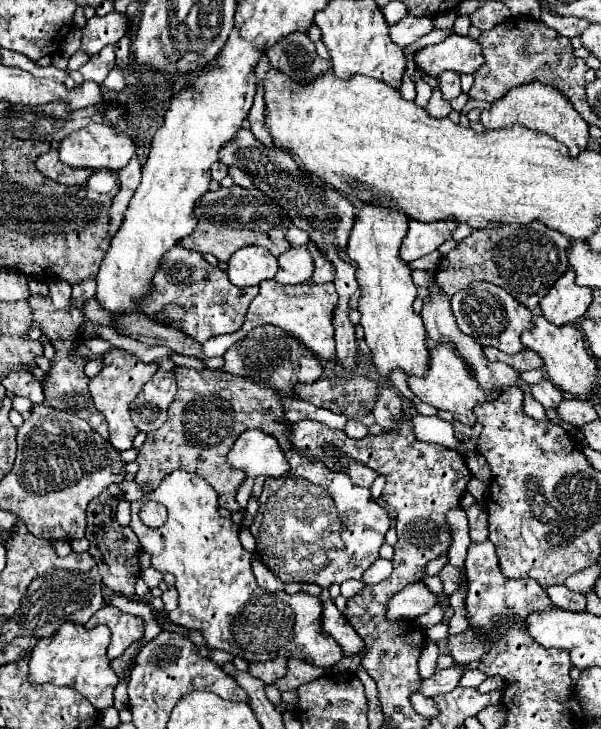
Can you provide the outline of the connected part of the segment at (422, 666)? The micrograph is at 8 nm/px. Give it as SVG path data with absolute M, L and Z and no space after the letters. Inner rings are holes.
M427 641L423 653L421 653L421 659L419 659L419 671L421 671L421 677L427 679L435 673L435 661L437 661L437 655L439 655L439 649L433 641Z

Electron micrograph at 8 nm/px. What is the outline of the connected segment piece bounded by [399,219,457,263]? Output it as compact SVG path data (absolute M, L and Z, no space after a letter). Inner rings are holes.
M409 219L409 231L403 239L399 257L405 263L411 263L411 261L435 251L439 245L443 245L447 239L451 239L455 227L457 227L455 221L419 223L415 219Z

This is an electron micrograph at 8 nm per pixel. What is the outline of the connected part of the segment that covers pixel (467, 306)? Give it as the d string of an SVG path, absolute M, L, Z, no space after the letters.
M483 281L471 283L467 285L467 289L461 289L451 297L451 309L459 329L465 335L475 337L479 345L483 347L491 345L509 355L525 349L521 343L521 333L533 327L533 313L525 305L521 305L515 297L511 297L505 289L493 283L483 283Z

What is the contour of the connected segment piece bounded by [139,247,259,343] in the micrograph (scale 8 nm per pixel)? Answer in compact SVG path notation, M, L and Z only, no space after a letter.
M171 247L151 279L151 289L147 297L139 299L139 313L157 321L157 315L171 303L185 309L185 317L179 323L173 323L175 329L183 331L197 343L205 343L211 337L223 333L235 333L241 329L249 303L259 293L259 287L235 287L227 273L219 267L209 265L203 255L187 251L183 247Z

